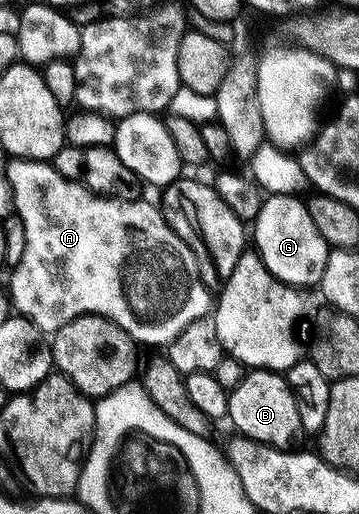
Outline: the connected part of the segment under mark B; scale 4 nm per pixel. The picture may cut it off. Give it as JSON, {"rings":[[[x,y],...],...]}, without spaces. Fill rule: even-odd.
{"rings":[[[256,368],[248,371],[244,375],[243,381],[230,389],[227,397],[227,416],[231,424],[235,427],[236,433],[248,436],[258,444],[270,444],[272,448],[286,449],[295,440],[295,435],[300,435],[301,418],[297,414],[297,402],[291,392],[291,387],[287,385],[286,375],[278,372],[268,372],[266,368]]]}

